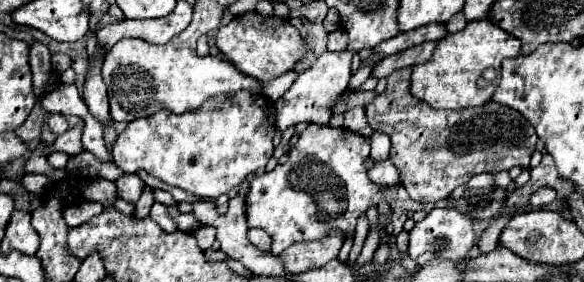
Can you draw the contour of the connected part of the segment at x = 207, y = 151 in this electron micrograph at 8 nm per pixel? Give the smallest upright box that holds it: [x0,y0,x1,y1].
[111,93,275,199]

